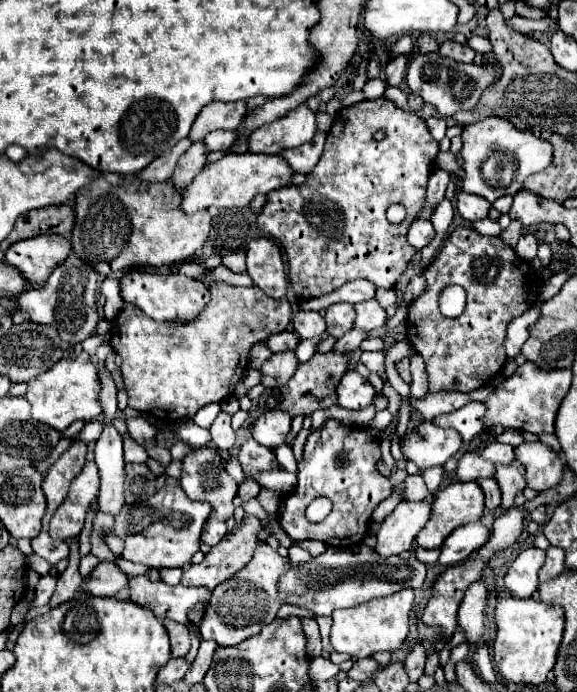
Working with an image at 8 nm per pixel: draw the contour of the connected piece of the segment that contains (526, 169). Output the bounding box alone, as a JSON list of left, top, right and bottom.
[461,116,551,202]

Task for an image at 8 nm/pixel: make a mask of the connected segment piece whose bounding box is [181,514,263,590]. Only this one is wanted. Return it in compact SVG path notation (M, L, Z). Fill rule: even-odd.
M245 514L243 522L237 526L237 530L231 532L227 538L223 538L217 546L213 546L211 552L203 558L203 562L189 564L189 568L183 570L181 584L183 586L207 586L207 588L213 590L217 584L225 582L227 578L233 578L251 560L251 554L255 552L255 546L259 546L259 532L261 530L263 530L261 520L253 514Z

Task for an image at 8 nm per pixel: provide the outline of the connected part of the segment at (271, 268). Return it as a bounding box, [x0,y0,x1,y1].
[247,236,288,299]

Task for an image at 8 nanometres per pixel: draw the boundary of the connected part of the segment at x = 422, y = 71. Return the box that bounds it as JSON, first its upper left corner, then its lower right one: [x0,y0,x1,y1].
[407,52,499,118]

